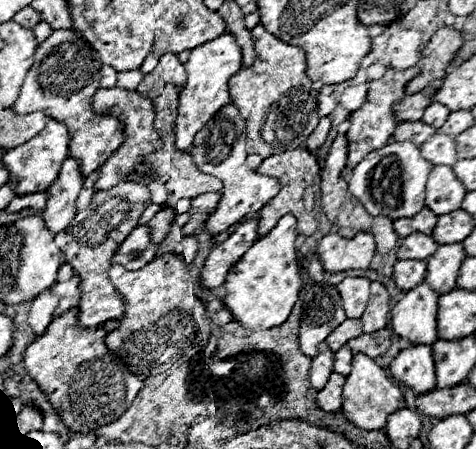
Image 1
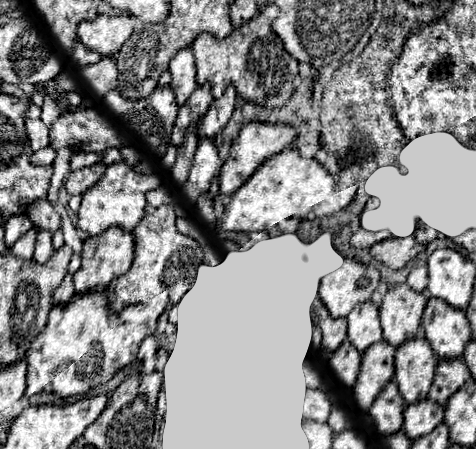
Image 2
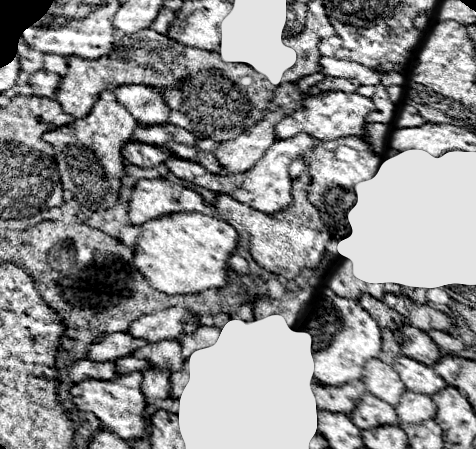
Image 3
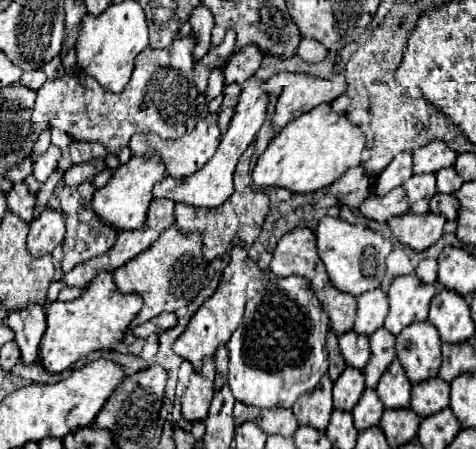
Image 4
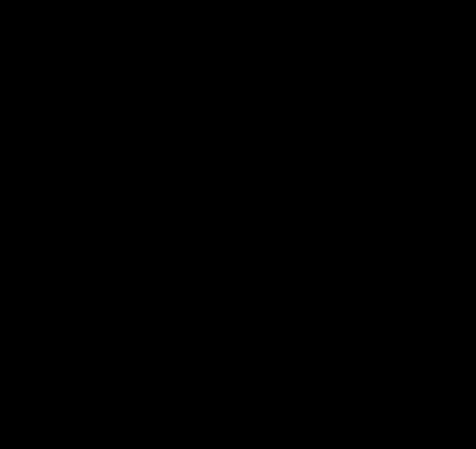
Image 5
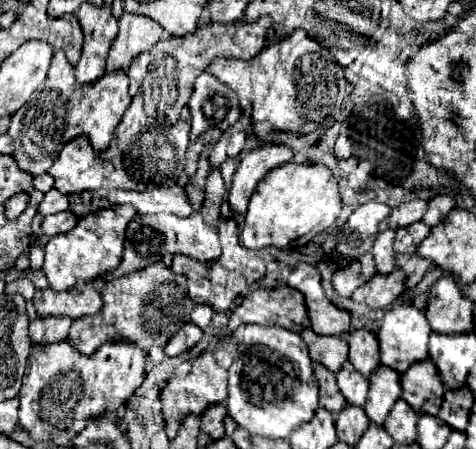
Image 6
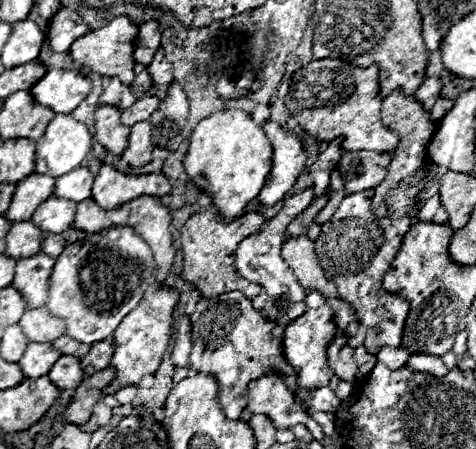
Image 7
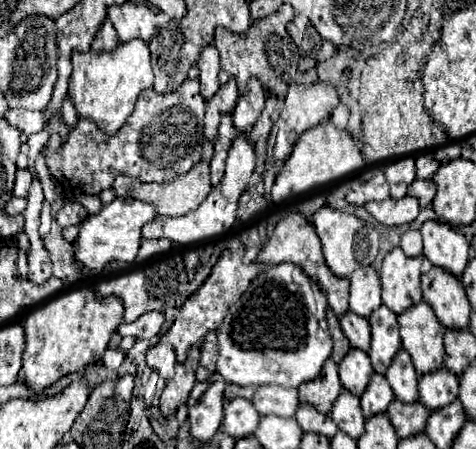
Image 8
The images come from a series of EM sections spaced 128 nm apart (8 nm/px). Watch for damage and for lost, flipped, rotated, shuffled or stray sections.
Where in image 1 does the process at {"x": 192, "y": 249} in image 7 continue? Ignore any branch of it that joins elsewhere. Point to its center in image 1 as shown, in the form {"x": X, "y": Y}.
{"x": 296, "y": 171}

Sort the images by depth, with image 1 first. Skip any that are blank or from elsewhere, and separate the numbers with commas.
1, 6, 7, 3, 2, 8, 4

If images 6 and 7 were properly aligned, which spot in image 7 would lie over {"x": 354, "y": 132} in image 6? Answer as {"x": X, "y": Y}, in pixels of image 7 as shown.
{"x": 251, "y": 77}

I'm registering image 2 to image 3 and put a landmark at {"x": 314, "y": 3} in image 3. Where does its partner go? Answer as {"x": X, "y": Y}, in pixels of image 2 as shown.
{"x": 21, "y": 120}

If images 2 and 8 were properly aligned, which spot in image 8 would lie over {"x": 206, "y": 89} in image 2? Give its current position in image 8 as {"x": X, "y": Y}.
{"x": 232, "y": 99}

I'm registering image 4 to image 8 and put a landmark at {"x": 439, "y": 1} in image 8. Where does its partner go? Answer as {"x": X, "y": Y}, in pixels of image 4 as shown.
{"x": 410, "y": 6}

